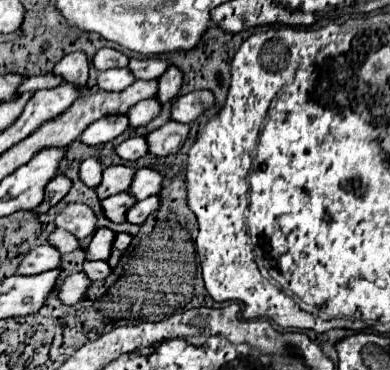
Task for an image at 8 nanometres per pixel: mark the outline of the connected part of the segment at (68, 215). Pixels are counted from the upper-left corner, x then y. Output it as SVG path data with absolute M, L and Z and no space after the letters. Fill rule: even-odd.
M79 202L67 204L65 210L59 212L57 218L55 218L57 228L71 232L79 240L93 236L95 224L97 224L97 216L93 214L93 210L87 204L79 204Z

